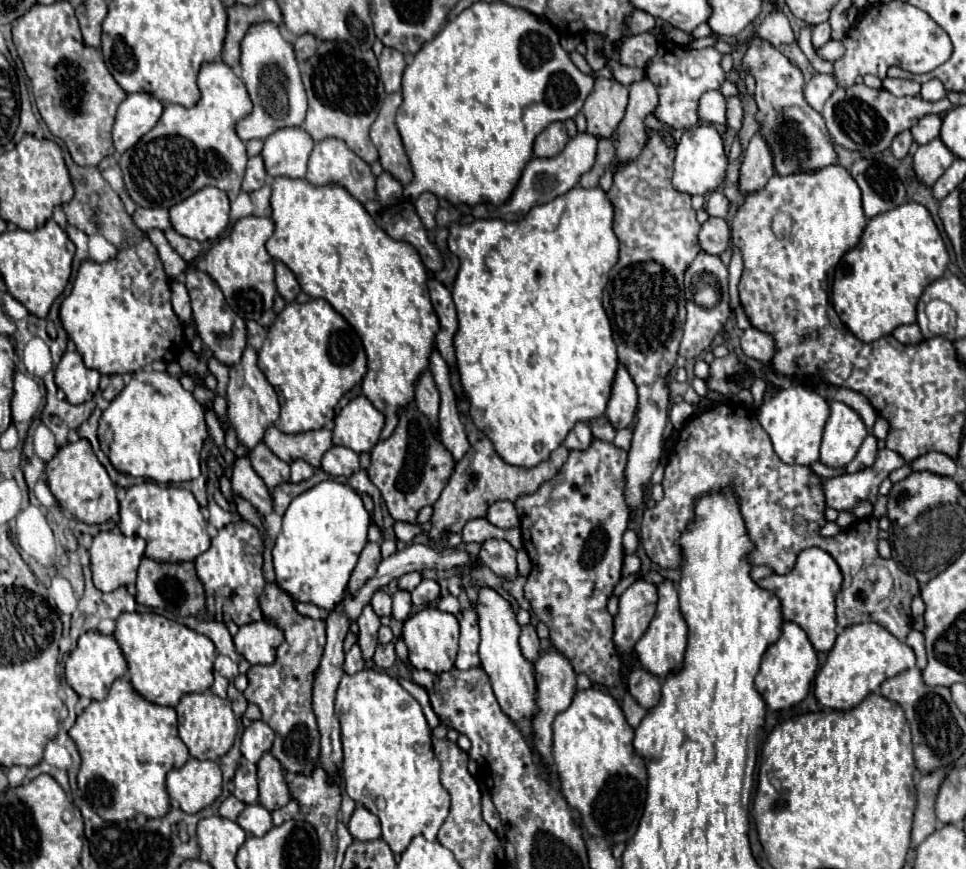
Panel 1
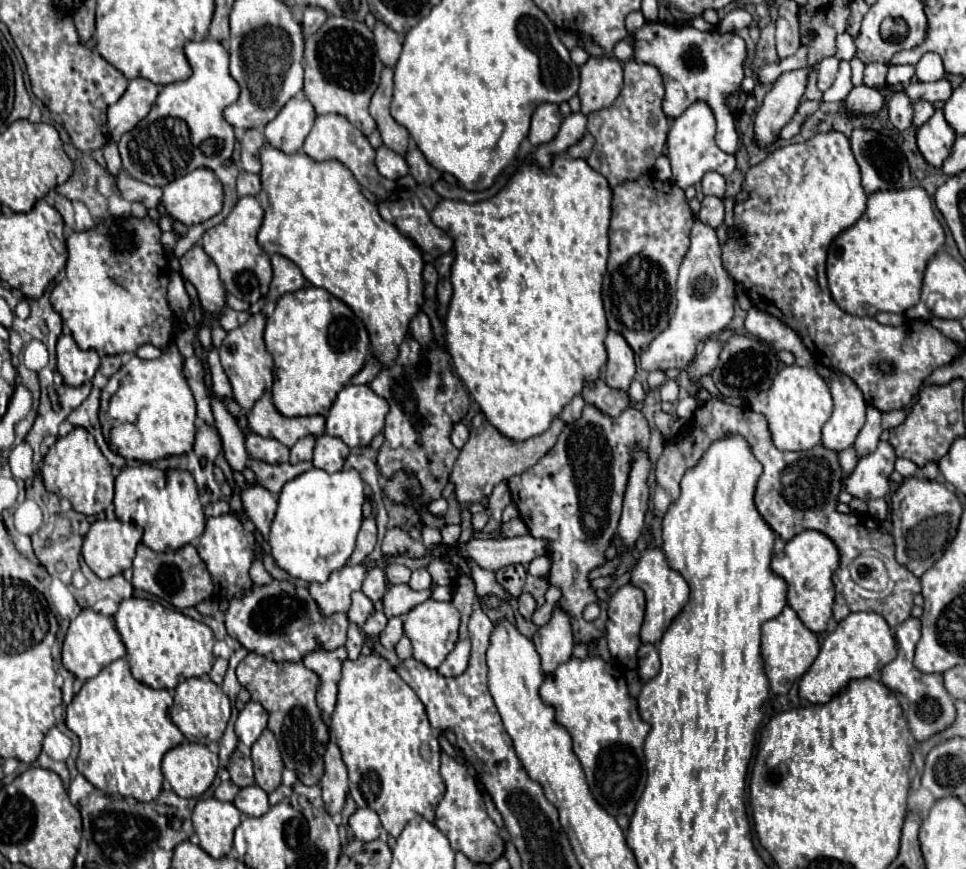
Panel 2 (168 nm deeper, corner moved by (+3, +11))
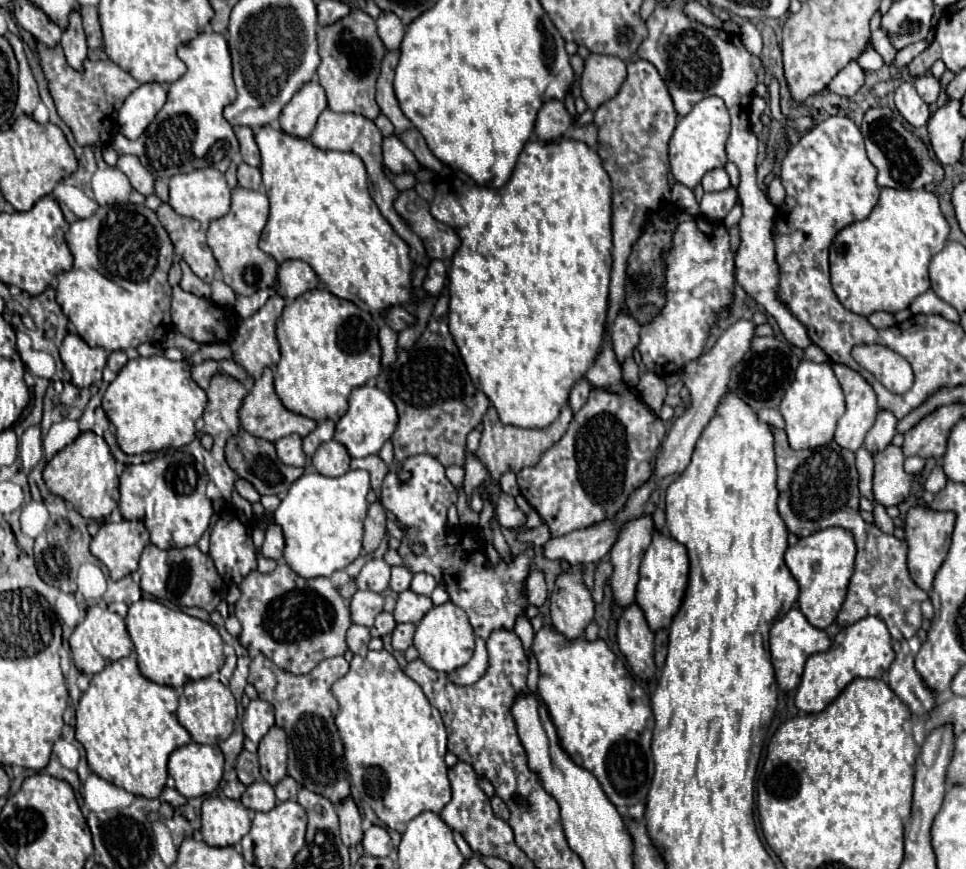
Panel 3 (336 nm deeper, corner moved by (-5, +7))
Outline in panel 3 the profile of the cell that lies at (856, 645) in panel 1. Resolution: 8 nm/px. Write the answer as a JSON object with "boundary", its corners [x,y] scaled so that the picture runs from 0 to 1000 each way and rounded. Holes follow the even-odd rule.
{"boundary":[[[895,710],[887,717],[873,722],[864,733],[860,747],[856,751],[840,754],[833,763],[833,774],[829,779],[829,788],[823,800],[823,811],[833,820],[848,820],[864,802],[887,779],[914,779],[920,765],[927,758],[927,749],[922,745],[922,731],[910,710]]]}

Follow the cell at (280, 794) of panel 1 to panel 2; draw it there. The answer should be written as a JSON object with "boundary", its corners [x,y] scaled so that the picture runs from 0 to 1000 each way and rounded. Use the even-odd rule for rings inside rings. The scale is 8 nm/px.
{"boundary":[[[274,839],[270,848],[262,855],[260,873],[264,883],[264,901],[276,913],[289,906],[293,876],[291,876],[291,867],[287,860],[287,850],[278,839]]]}

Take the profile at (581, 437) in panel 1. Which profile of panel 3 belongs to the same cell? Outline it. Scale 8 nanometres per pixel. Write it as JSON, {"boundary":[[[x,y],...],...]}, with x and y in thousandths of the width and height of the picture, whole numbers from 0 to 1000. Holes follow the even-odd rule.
{"boundary":[[[601,436],[601,438],[593,445],[593,450],[591,450],[591,455],[589,455],[589,468],[597,475],[597,473],[604,468],[604,464],[608,464],[610,452],[612,452],[612,445],[610,445],[608,436]]]}

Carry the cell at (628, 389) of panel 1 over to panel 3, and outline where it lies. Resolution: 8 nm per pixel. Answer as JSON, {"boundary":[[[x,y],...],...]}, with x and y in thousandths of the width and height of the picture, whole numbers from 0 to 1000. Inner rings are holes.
{"boundary":[[[649,360],[639,362],[633,374],[633,395],[637,399],[637,409],[641,409],[641,418],[655,411],[655,404],[661,397],[661,379],[661,372]]]}

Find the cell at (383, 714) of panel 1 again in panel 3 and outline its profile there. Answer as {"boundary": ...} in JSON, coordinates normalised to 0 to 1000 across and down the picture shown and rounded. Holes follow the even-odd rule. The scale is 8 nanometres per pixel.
{"boundary":[[[382,749],[380,756],[367,754],[361,774],[345,788],[345,800],[351,807],[347,834],[357,860],[367,919],[382,926],[388,938],[411,959],[419,959],[421,947],[438,933],[457,936],[467,922],[467,903],[459,873],[463,867],[463,841],[454,818],[442,807],[438,793],[417,774],[411,758],[401,749]]]}

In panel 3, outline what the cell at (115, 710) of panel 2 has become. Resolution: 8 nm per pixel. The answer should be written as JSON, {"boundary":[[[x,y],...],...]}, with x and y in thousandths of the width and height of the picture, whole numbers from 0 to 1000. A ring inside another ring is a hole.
{"boundary":[[[134,754],[111,765],[105,774],[94,781],[92,793],[84,800],[80,811],[80,832],[78,832],[78,848],[90,864],[92,883],[105,896],[150,919],[163,919],[173,899],[173,873],[175,869],[198,853],[198,846],[192,837],[183,830],[183,811],[185,797],[179,791],[163,788],[146,777],[142,768],[142,756]]]}

